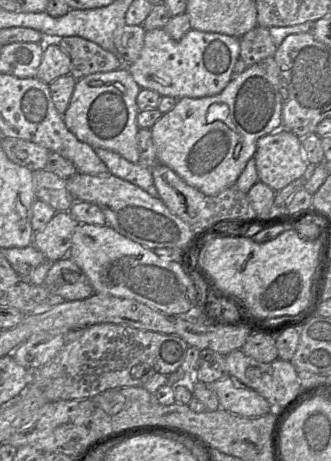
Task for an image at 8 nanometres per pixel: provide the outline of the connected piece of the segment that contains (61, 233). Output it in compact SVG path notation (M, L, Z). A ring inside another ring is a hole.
M56 212L43 230L35 232L32 244L47 261L56 262L69 257L72 237L78 224L69 212Z

